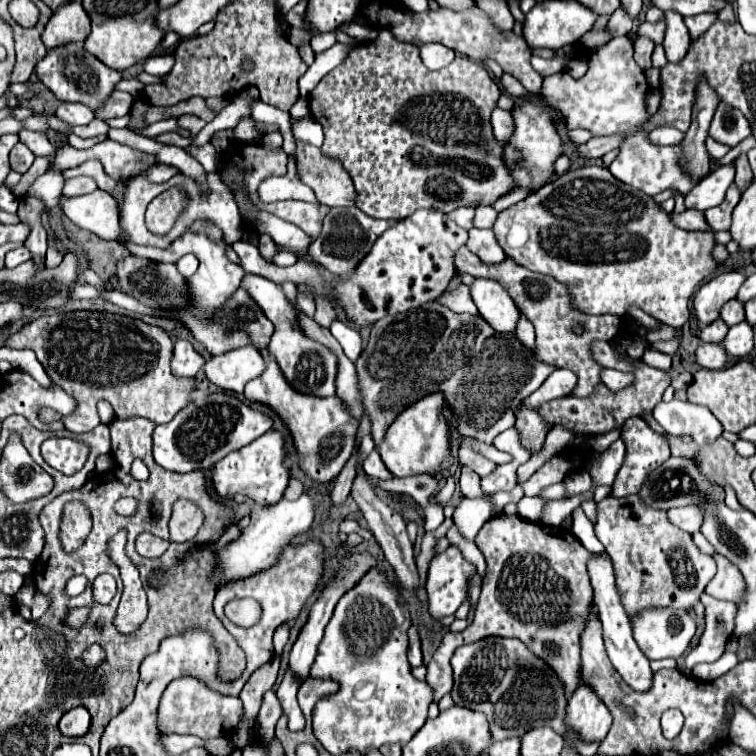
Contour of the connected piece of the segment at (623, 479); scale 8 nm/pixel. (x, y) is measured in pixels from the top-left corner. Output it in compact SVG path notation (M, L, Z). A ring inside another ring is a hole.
M629 418L623 424L621 440L625 442L625 460L623 460L623 466L619 468L619 472L617 472L617 478L615 478L615 482L611 486L611 494L609 494L609 496L615 496L615 498L637 494L637 490L643 486L649 472L659 468L669 458L667 440L661 434L653 434L653 430L641 418Z

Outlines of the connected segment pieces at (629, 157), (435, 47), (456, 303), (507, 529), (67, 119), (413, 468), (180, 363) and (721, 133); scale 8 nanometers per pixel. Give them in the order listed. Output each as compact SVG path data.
M627 36L613 38L603 48L599 48L589 62L589 70L581 78L573 78L567 72L547 76L541 88L541 100L551 110L559 110L563 122L569 130L583 128L593 136L611 136L623 134L619 154L609 166L609 172L637 190L643 190L649 196L655 196L667 188L675 188L681 194L691 192L699 180L687 174L687 166L681 166L683 150L681 146L657 146L649 142L643 124L651 118L647 112L645 94L649 84L645 72L633 60L633 44Z
M423 44L421 58L431 70L439 70L455 59L455 52L443 44Z
M459 284L459 288L453 288L451 292L445 290L443 296L435 298L439 304L447 306L451 312L467 312L467 314L477 314L477 308L471 302L469 288L465 284Z
M497 514L489 518L479 534L475 536L475 544L485 556L487 570L481 584L481 596L473 610L473 622L463 632L447 632L433 654L431 662L427 664L427 684L435 690L435 702L441 700L447 692L451 692L453 686L453 670L451 670L451 656L455 648L463 644L477 642L487 636L505 636L505 638L519 638L527 644L527 648L543 658L557 674L563 678L563 684L567 686L567 694L571 694L579 686L579 636L583 632L587 614L593 604L593 590L587 574L587 560L591 558L591 552L587 552L581 542L565 528L553 528L537 522L527 522L521 516L511 514Z
M69 102L61 104L61 106L57 108L55 116L57 116L59 120L63 120L65 124L69 124L71 128L73 128L73 126L79 126L79 124L89 124L89 122L95 118L93 112L87 110L87 106L83 106L83 104L69 104Z
M429 394L427 398L421 398L419 402L411 404L395 418L395 422L387 428L383 442L379 444L379 454L387 470L397 478L425 474L429 470L441 472L447 460L451 458L447 436L449 436L449 426L443 416L443 396Z
M177 340L173 348L173 358L171 358L171 372L177 378L191 378L195 376L201 366L205 364L203 356L195 352L195 348L187 340Z
M719 102L713 122L711 122L709 136L721 144L737 146L749 134L751 134L751 126L749 126L747 118L743 118L743 114L739 110L735 110L733 106Z

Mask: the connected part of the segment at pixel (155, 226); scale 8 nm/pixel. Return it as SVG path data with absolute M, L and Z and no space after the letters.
M171 188L163 194L159 194L147 208L147 228L153 234L167 234L177 216L183 212L185 208L185 192L181 188Z

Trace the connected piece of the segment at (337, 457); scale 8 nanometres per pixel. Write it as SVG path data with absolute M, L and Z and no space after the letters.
M273 360L267 364L267 370L259 376L259 380L255 378L245 386L245 398L249 402L269 406L283 420L299 454L299 466L311 480L327 484L341 472L355 446L357 422L347 414L337 396L315 398L295 392L291 386L287 386L287 380L283 374L279 374L279 366Z

